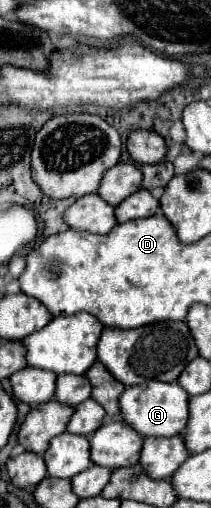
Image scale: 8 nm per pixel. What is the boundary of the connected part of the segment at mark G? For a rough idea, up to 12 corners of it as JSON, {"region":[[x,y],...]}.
{"region":[[144,382],[120,396],[122,420],[148,436],[188,424],[188,392]]}

